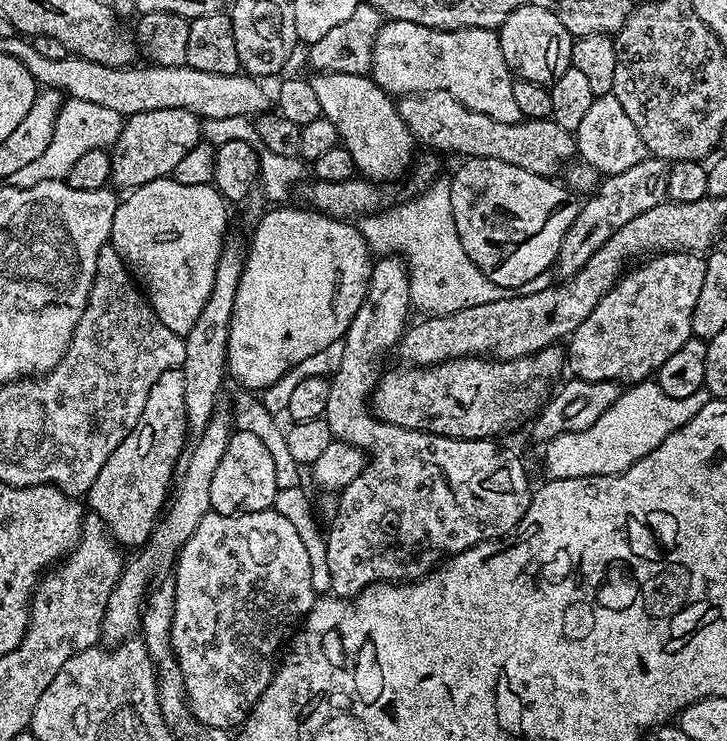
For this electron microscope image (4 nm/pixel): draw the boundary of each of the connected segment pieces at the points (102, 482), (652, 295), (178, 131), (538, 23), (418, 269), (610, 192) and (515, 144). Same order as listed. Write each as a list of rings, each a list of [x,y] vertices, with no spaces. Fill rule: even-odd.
[[[178,368],[166,370],[166,374],[150,386],[150,398],[146,398],[142,418],[138,418],[134,430],[126,434],[114,454],[106,458],[106,466],[98,470],[98,478],[94,478],[86,494],[87,507],[106,522],[116,543],[125,549],[139,550],[151,538],[169,503],[170,489],[186,452],[184,439],[189,439],[189,436],[182,374]]]
[[[669,252],[666,259],[653,263],[657,264],[652,272],[629,271],[619,277],[598,306],[594,306],[590,318],[586,318],[567,341],[567,371],[577,380],[614,380],[624,386],[649,379],[670,354],[693,339],[694,306],[706,279],[704,261],[705,257],[695,252]],[[680,288],[684,288],[684,304],[660,304],[674,299]]]
[[[148,110],[127,117],[116,143],[110,148],[111,183],[117,189],[131,190],[146,186],[146,182],[171,177],[182,158],[188,151],[194,150],[201,140],[202,120],[190,110]]]
[[[526,2],[498,29],[500,45],[502,46],[502,58],[506,58],[506,66],[511,70],[513,77],[525,80],[526,82],[538,82],[545,86],[551,86],[566,70],[572,67],[572,42],[574,37],[562,26],[562,22],[556,17],[551,7],[543,8],[540,4]]]
[[[437,178],[415,198],[408,198],[412,200],[405,199],[391,210],[369,212],[358,220],[362,238],[370,245],[373,253],[395,254],[407,264],[412,308],[416,310],[421,308],[424,311],[421,313],[428,316],[445,316],[447,312],[455,312],[458,308],[469,308],[482,302],[498,302],[502,298],[510,298],[514,295],[513,289],[503,288],[490,282],[490,278],[482,274],[482,270],[466,254],[458,238],[458,226],[454,222],[454,206],[450,206],[451,189],[451,179]]]
[[[649,158],[638,162],[638,166],[630,166],[630,170],[622,170],[622,174],[604,176],[594,194],[583,201],[580,213],[574,218],[570,230],[566,230],[566,238],[562,238],[560,253],[556,255],[554,265],[555,275],[567,278],[578,274],[578,270],[586,266],[586,262],[605,244],[610,234],[626,226],[630,218],[638,218],[638,214],[650,210],[650,206],[663,204],[668,194],[668,169],[669,165],[665,161]]]
[[[448,91],[410,92],[398,100],[402,122],[412,132],[413,141],[425,144],[425,149],[436,154],[457,152],[460,158],[481,156],[494,158],[496,161],[510,162],[522,166],[539,176],[555,177],[577,155],[576,138],[552,119],[526,120],[518,123],[497,122],[490,114],[478,114],[462,106]]]

